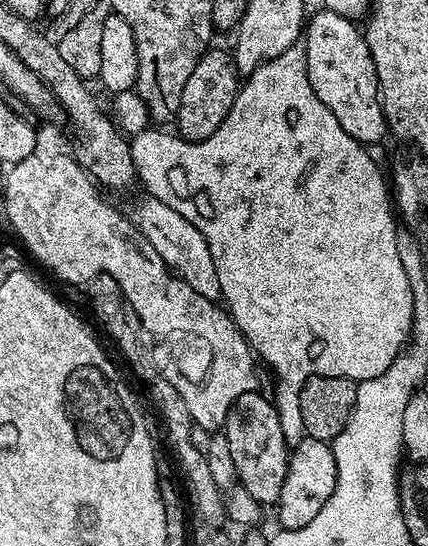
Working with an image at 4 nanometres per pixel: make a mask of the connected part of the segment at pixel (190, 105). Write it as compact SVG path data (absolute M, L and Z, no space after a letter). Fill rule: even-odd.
M211 48L196 64L192 76L188 76L188 84L184 84L184 93L180 96L180 108L176 119L176 130L187 142L203 142L224 124L232 104L240 89L240 75L234 55L229 49Z

